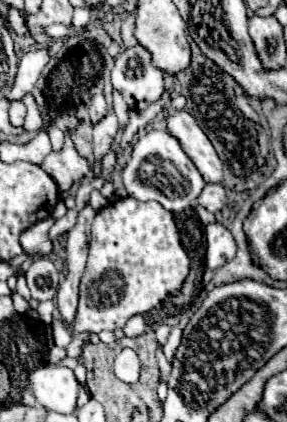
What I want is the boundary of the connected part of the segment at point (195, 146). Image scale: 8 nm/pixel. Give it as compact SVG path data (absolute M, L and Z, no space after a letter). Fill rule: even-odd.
M175 111L167 117L167 127L181 141L181 147L193 159L205 183L221 183L223 181L221 159L217 157L211 141L197 125L197 121L187 111Z

